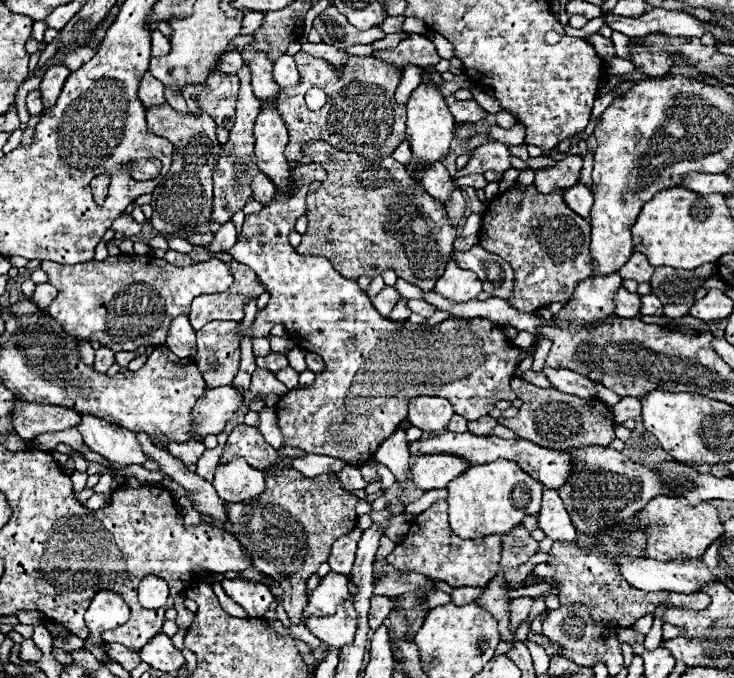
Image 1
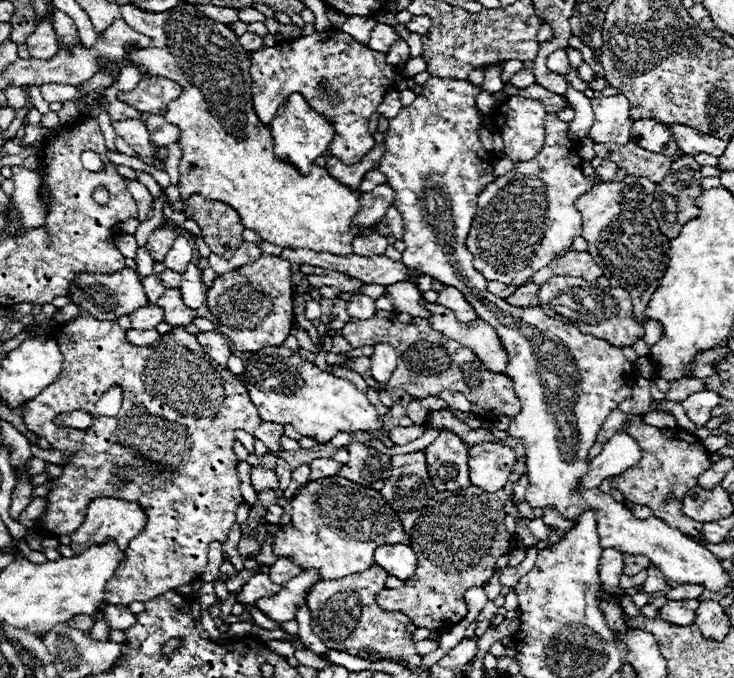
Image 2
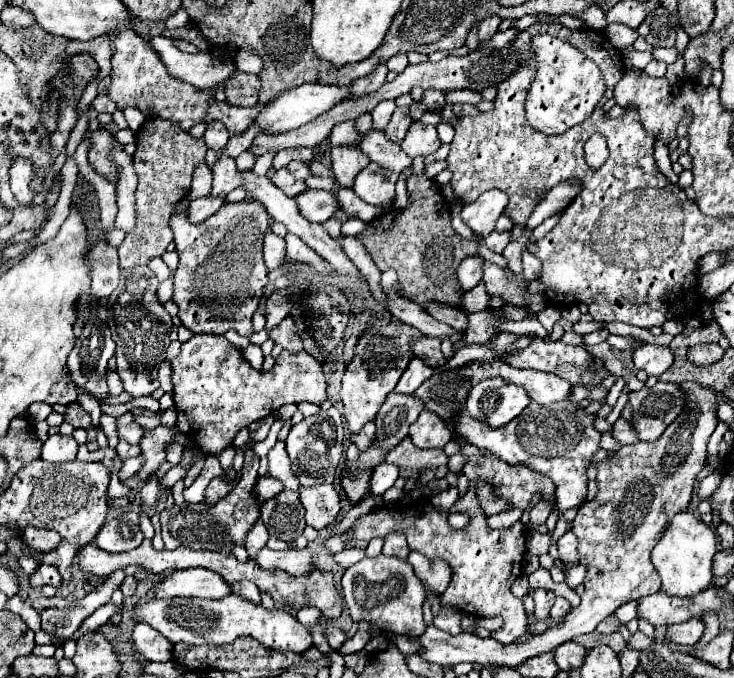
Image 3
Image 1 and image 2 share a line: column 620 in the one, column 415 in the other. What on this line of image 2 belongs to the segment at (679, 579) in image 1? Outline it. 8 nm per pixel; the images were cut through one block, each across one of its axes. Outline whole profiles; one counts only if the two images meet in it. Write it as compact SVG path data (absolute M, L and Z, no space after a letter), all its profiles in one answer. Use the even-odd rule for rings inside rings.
M406 544L380 546L374 552L374 562L390 576L396 576L400 580L408 580L416 574L416 554Z

